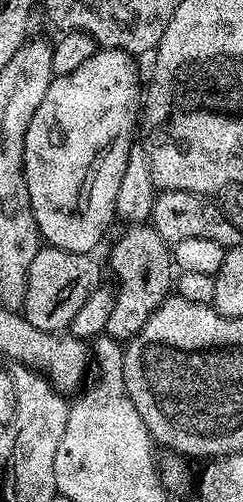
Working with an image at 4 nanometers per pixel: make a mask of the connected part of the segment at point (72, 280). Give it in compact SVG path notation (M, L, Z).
M42 247L37 252L35 263L31 263L31 271L27 275L23 306L23 315L29 320L31 327L55 333L68 330L72 326L79 307L87 303L91 291L95 291L103 281L101 269L93 259L87 253L72 253L52 247Z

